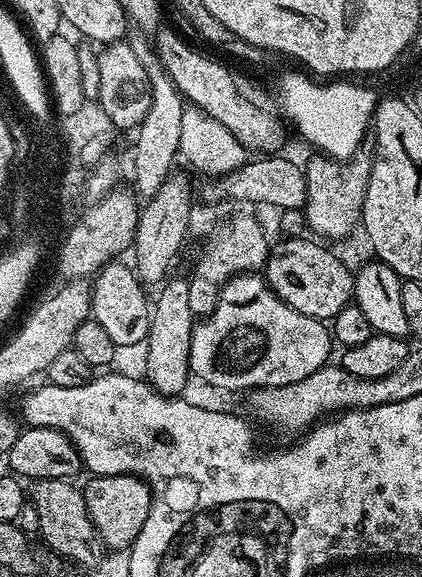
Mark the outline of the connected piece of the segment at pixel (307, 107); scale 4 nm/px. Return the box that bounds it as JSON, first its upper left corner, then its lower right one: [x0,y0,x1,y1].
[279,70,379,159]

